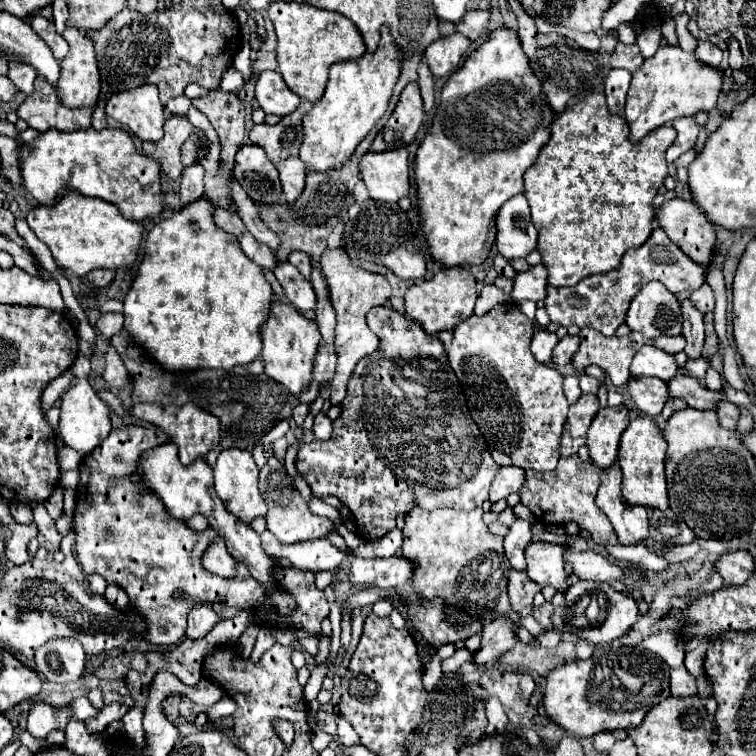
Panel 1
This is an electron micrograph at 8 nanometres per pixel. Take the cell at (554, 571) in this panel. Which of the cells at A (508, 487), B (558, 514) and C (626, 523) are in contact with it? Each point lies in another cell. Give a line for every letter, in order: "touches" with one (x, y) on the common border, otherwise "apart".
A: apart
B: apart
C: apart

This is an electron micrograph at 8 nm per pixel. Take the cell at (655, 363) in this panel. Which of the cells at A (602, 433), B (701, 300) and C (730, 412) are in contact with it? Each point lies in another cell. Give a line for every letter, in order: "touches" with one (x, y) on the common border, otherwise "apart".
A: apart
B: apart
C: apart

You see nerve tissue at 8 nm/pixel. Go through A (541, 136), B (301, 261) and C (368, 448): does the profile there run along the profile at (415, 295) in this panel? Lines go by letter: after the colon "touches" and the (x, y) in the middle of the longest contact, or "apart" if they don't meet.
A: touches (458, 266)
B: apart
C: touches (420, 324)

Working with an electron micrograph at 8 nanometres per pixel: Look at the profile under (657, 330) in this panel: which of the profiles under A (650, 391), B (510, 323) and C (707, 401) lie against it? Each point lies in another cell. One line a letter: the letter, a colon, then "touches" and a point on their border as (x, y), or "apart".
A: apart
B: apart
C: apart

